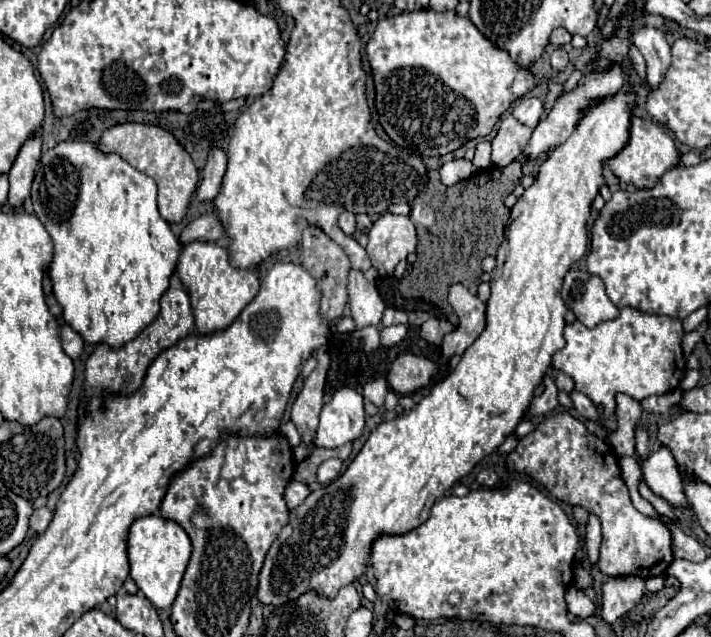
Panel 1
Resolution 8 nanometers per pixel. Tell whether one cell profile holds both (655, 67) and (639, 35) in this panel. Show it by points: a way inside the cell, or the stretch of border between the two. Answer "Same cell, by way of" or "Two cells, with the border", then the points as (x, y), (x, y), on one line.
Same cell, by way of (651, 51)

